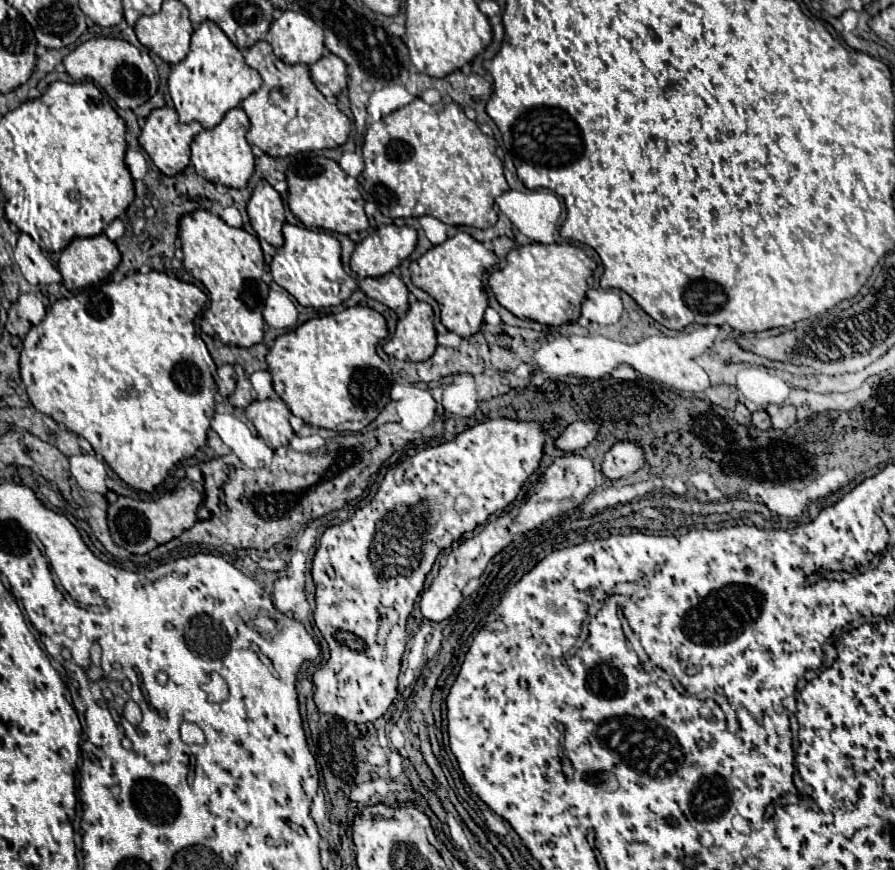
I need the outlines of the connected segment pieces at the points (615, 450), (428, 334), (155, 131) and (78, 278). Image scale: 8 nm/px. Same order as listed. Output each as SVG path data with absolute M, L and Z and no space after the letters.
M630 440L614 444L604 456L601 471L610 480L630 476L632 472L636 472L644 464L642 448Z
M412 300L406 316L398 320L394 336L384 344L384 352L398 360L428 360L436 350L436 330L432 318L434 312L430 304Z
M156 108L148 114L146 124L138 136L138 144L148 152L148 156L152 158L152 162L160 168L162 174L166 176L176 176L180 174L188 162L190 162L190 142L192 138L202 130L202 126L198 122L190 122L190 124L182 124L178 120L178 114L174 108Z
M100 234L94 238L72 240L60 256L58 270L64 286L68 290L78 290L108 278L120 260L118 246L106 234Z

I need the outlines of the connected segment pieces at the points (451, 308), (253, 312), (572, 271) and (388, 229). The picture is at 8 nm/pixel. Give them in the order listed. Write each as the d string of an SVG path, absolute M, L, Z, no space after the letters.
M458 232L446 242L432 246L424 256L410 264L412 282L430 294L440 306L440 320L450 330L462 338L476 334L482 326L484 310L488 308L488 298L484 292L484 272L498 262L492 250L486 250L482 242L474 240L466 232Z
M194 210L180 218L180 242L184 268L204 284L210 305L203 313L200 327L212 331L224 344L254 346L264 338L262 308L268 286L262 282L264 256L256 236L242 228L232 228L210 210Z
M524 244L508 252L508 264L490 274L488 284L496 300L518 318L530 318L538 324L560 326L580 318L580 304L588 290L588 278L596 262L572 244Z
M382 226L362 240L350 260L358 276L382 276L392 272L416 248L416 230L410 226Z

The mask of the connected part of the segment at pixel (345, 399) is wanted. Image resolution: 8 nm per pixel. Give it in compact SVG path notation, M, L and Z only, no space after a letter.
M352 306L338 312L338 320L328 314L324 318L312 318L300 324L298 328L280 334L270 348L266 362L272 374L272 384L276 394L288 404L290 412L302 418L308 424L330 428L334 432L358 432L386 408L390 402L392 388L392 370L390 366L376 354L376 346L382 338L388 336L386 320L372 308Z

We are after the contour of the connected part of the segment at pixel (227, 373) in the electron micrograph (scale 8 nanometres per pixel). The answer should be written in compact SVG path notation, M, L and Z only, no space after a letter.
M225 364L217 369L217 390L223 397L231 395L236 388L236 373L232 365Z

